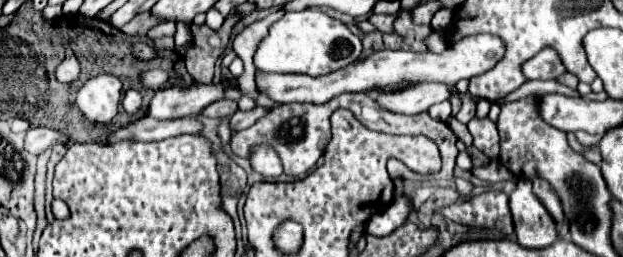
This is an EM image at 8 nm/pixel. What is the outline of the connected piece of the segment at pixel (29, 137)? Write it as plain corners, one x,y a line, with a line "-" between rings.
33,127
33,129
29,129
27,135
25,135
25,149
27,149
29,153
35,153
35,155
39,155
41,151
45,151
45,149
51,147
53,143
65,145
67,141
65,141
65,137
63,137
61,133
51,131
51,129
47,129
47,127

